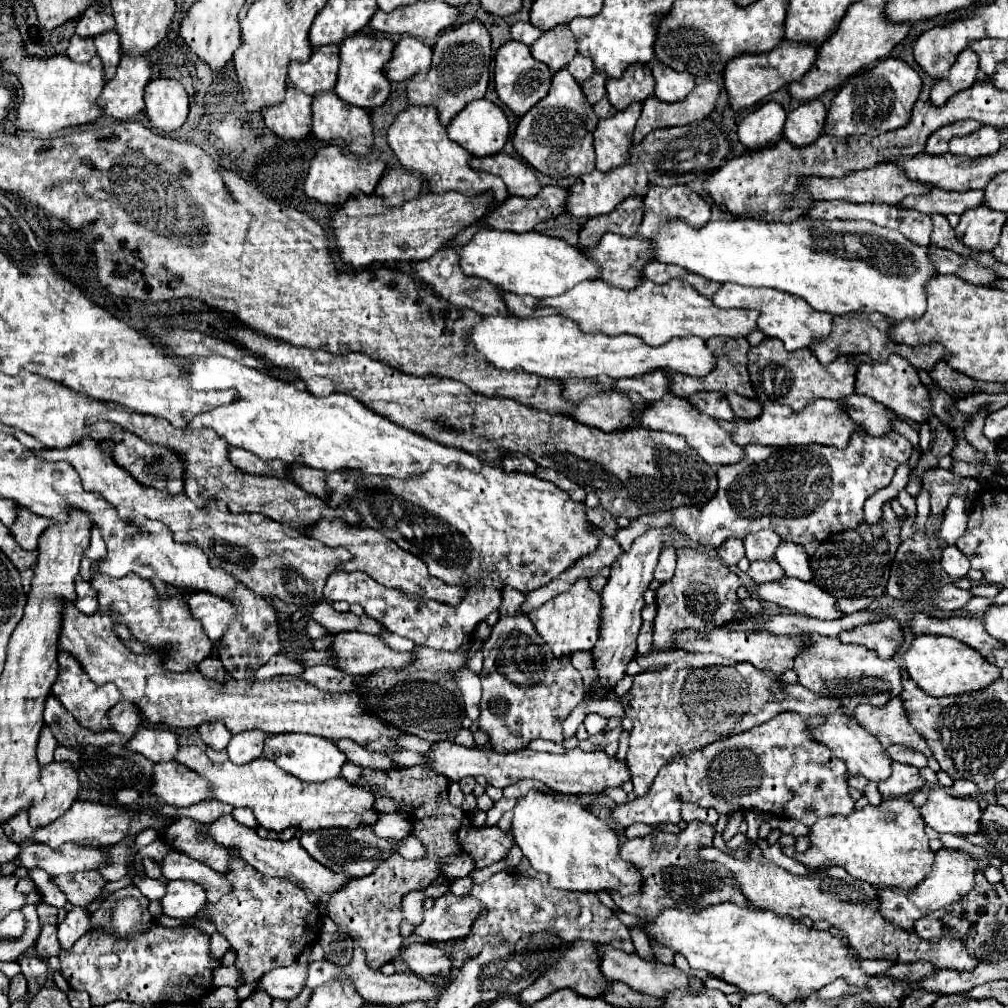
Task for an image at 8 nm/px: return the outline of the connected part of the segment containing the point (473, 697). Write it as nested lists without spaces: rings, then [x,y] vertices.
[[[467,667],[465,671],[457,671],[457,685],[463,691],[463,699],[465,699],[465,713],[469,719],[477,719],[479,717],[479,701],[481,701],[481,683],[479,677],[475,673],[471,673]]]

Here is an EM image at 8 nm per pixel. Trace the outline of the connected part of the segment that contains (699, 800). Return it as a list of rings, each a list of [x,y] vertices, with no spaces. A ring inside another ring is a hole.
[[[785,713],[777,715],[777,719],[763,723],[761,727],[753,727],[739,735],[731,735],[729,739],[723,739],[719,743],[709,743],[707,747],[675,755],[665,767],[661,767],[649,795],[635,797],[635,801],[629,801],[625,805],[617,805],[611,815],[623,829],[633,823],[657,825],[669,821],[677,825],[681,821],[679,809],[683,803],[695,803],[705,809],[715,809],[719,815],[731,815],[737,811],[745,813],[743,809],[749,809],[779,819],[795,819],[801,821],[805,827],[811,827],[817,823],[817,819],[829,815],[847,817],[855,811],[855,799],[849,795],[845,779],[847,767],[825,745],[817,743],[809,735],[809,729],[819,727],[821,723],[825,723],[823,715],[801,717],[799,713]]]

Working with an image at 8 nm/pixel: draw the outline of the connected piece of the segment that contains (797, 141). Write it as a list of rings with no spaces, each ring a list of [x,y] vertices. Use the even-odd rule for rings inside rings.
[[[809,101],[787,115],[783,137],[789,139],[793,147],[805,147],[823,133],[823,125],[825,105],[821,101]]]

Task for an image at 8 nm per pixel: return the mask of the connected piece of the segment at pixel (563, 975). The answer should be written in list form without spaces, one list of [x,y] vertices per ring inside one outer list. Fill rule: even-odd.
[[[575,941],[573,947],[569,947],[569,951],[565,951],[567,955],[563,957],[561,963],[557,963],[557,967],[553,967],[553,971],[547,971],[541,979],[537,979],[531,987],[527,987],[525,991],[521,991],[519,999],[527,1005],[549,997],[551,993],[559,991],[559,989],[571,989],[577,995],[583,997],[601,997],[605,993],[605,989],[609,987],[609,981],[603,977],[599,965],[601,965],[601,951],[597,949],[595,943],[591,941]]]

